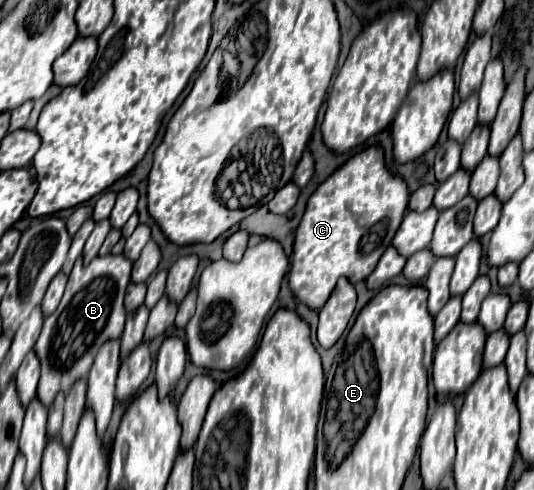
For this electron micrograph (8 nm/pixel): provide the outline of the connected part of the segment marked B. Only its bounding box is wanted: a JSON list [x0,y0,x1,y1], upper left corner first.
[34,255,132,407]

